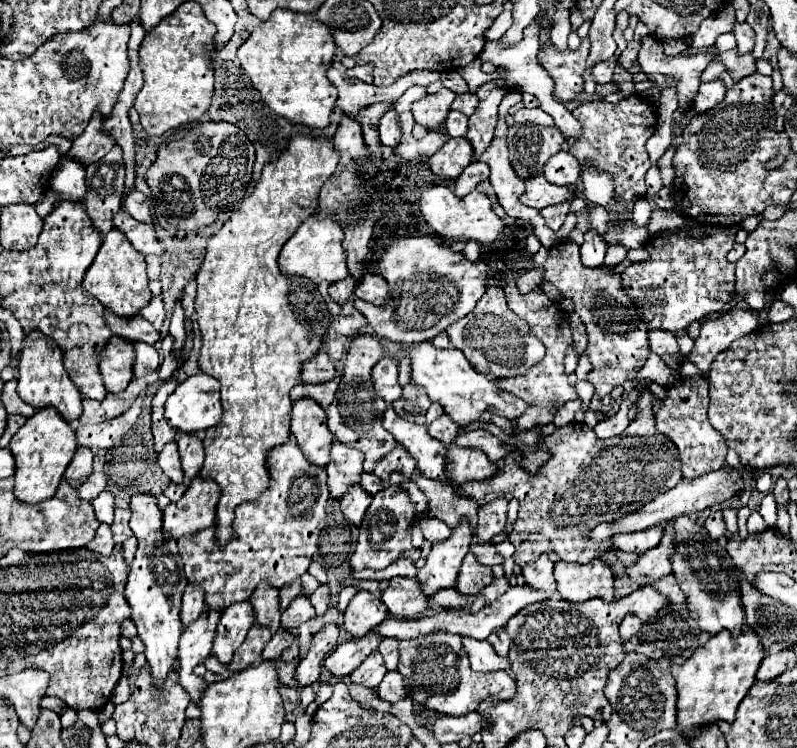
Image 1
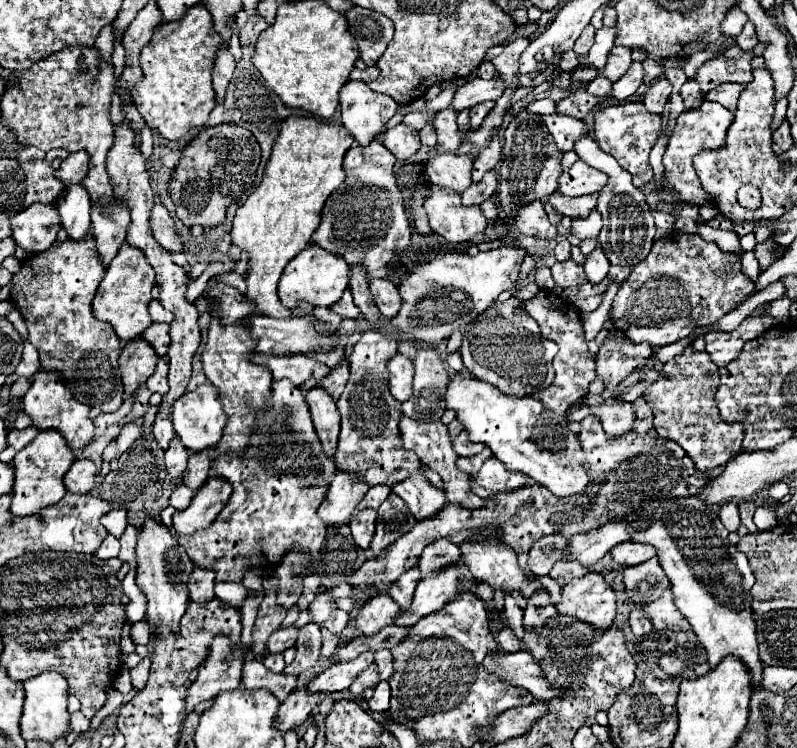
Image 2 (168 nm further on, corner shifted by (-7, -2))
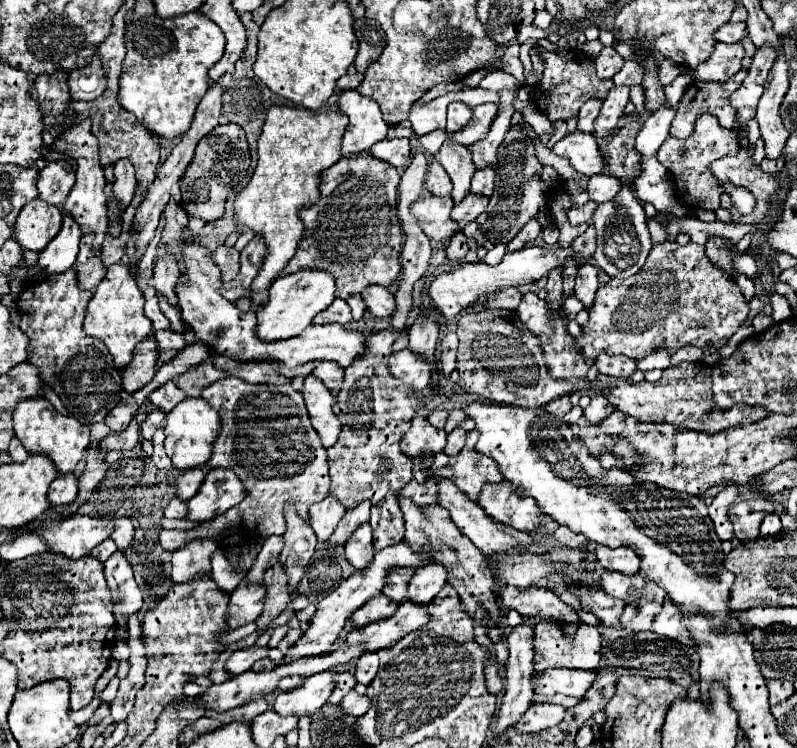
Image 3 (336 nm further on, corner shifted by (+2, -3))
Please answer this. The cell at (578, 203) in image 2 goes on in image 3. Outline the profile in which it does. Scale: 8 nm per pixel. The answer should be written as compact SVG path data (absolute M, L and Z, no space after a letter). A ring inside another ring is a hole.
M587 202L587 204L583 204L583 206L571 206L571 210L567 212L567 216L569 216L569 222L575 226L575 224L581 224L581 222L589 222L591 220L591 214L593 214L593 210L595 210L595 204L597 202Z

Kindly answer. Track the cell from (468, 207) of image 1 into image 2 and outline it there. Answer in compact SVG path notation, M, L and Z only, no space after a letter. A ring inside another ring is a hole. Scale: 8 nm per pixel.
M436 189L426 199L424 207L430 217L432 231L448 243L464 243L474 235L484 235L488 231L488 221L484 219L480 207L462 207L458 193Z

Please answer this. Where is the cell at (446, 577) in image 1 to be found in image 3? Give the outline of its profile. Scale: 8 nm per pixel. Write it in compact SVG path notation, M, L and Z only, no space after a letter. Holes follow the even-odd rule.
M411 600L397 606L397 612L389 618L381 618L369 626L355 628L347 636L347 644L363 644L367 652L375 652L387 646L393 646L397 640L407 636L413 630L423 628L429 622L429 606L415 604Z

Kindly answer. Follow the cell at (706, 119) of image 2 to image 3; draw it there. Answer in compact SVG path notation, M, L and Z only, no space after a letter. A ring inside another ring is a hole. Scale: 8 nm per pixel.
M701 114L695 120L695 130L689 138L679 140L679 138L667 138L663 142L663 146L659 148L657 160L671 172L673 182L675 182L675 192L677 198L687 206L687 208L709 208L709 210L717 210L719 208L719 196L727 190L727 186L719 186L713 178L713 174L707 170L707 166L717 160L723 158L727 154L735 152L735 142L737 136L733 130L727 130L719 124L719 120L711 114Z

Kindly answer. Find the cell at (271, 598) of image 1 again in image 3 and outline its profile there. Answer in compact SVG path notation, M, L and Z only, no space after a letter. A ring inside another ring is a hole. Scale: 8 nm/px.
M287 508L287 532L283 534L285 546L281 550L281 564L285 568L285 574L289 576L289 592L295 592L299 580L305 574L305 566L309 564L313 552L315 552L315 544L317 544L317 536L311 530L309 524L305 524L299 514L295 514L293 508Z

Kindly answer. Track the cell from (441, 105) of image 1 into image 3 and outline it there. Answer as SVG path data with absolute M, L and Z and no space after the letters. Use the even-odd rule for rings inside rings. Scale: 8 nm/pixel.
M447 132L445 142L441 144L439 152L431 156L433 162L441 164L445 172L449 174L453 182L453 192L451 198L453 202L461 202L463 196L469 192L469 184L475 172L475 166L471 162L471 152L465 146L459 146L457 142L451 140L451 132Z

